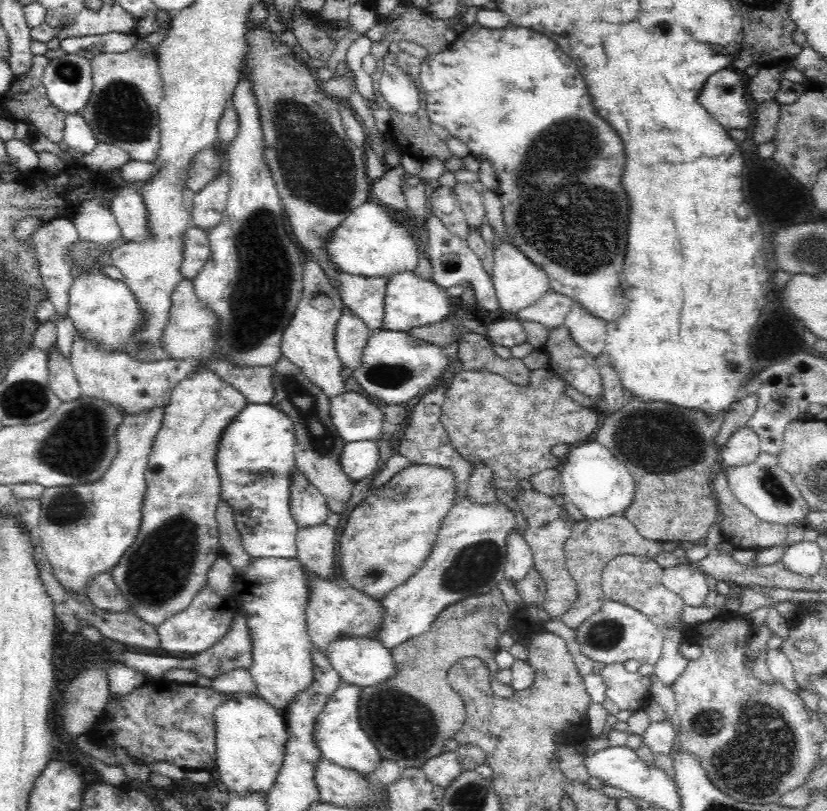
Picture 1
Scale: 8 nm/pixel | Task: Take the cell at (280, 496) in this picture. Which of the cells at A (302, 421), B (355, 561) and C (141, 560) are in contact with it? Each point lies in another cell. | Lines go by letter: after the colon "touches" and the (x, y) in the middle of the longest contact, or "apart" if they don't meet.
A: touches (291, 425)
B: apart
C: touches (214, 454)

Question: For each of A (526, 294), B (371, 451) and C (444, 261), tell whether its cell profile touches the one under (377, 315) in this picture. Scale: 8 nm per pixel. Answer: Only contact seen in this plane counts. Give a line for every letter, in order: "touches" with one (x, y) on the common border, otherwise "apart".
A: apart
B: apart
C: apart

